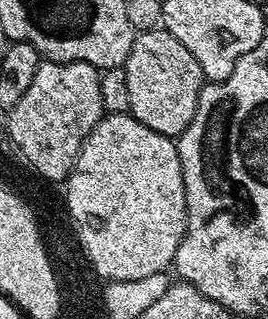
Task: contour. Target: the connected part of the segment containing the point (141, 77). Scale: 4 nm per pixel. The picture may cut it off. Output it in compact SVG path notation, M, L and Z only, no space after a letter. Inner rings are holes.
M166 29L141 31L132 42L130 53L123 66L126 73L126 86L130 92L128 111L146 129L169 137L179 137L194 121L198 109L200 90L206 82L198 61Z

